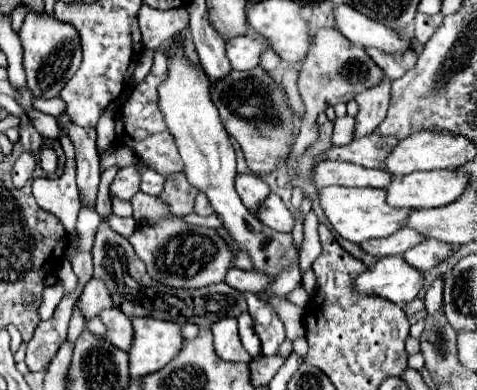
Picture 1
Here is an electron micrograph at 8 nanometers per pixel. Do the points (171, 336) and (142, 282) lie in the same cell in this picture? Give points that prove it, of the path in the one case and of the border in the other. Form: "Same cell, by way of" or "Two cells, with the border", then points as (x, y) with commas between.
Two cells, with the border (131, 319), (134, 317), (151, 317), (159, 320), (174, 322), (175, 324), (180, 325)

